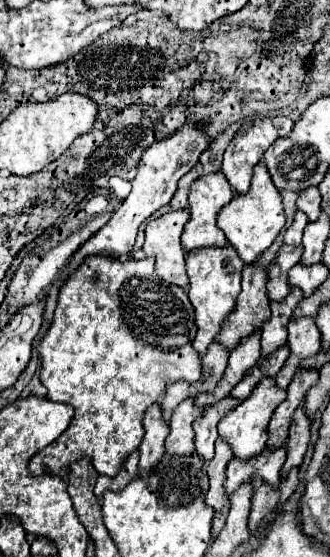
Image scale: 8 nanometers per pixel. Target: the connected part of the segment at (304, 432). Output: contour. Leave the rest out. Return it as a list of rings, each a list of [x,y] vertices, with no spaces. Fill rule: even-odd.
[[[298,407],[298,411],[294,411],[290,437],[286,441],[286,463],[282,467],[282,477],[286,477],[290,469],[302,465],[308,441],[310,441],[310,419],[304,415],[304,409]]]

